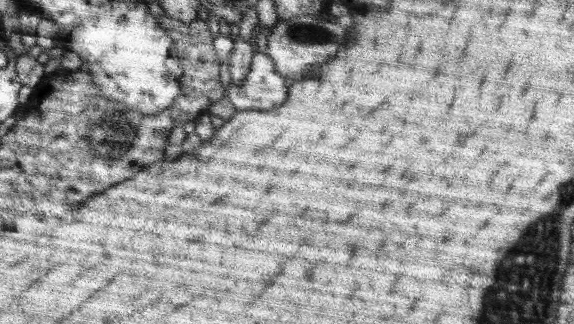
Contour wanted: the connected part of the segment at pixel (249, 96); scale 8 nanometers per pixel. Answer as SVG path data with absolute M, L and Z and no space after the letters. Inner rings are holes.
M257 52L252 57L250 73L243 83L230 80L227 99L238 111L270 110L280 106L288 96L288 80L275 70L273 60Z

